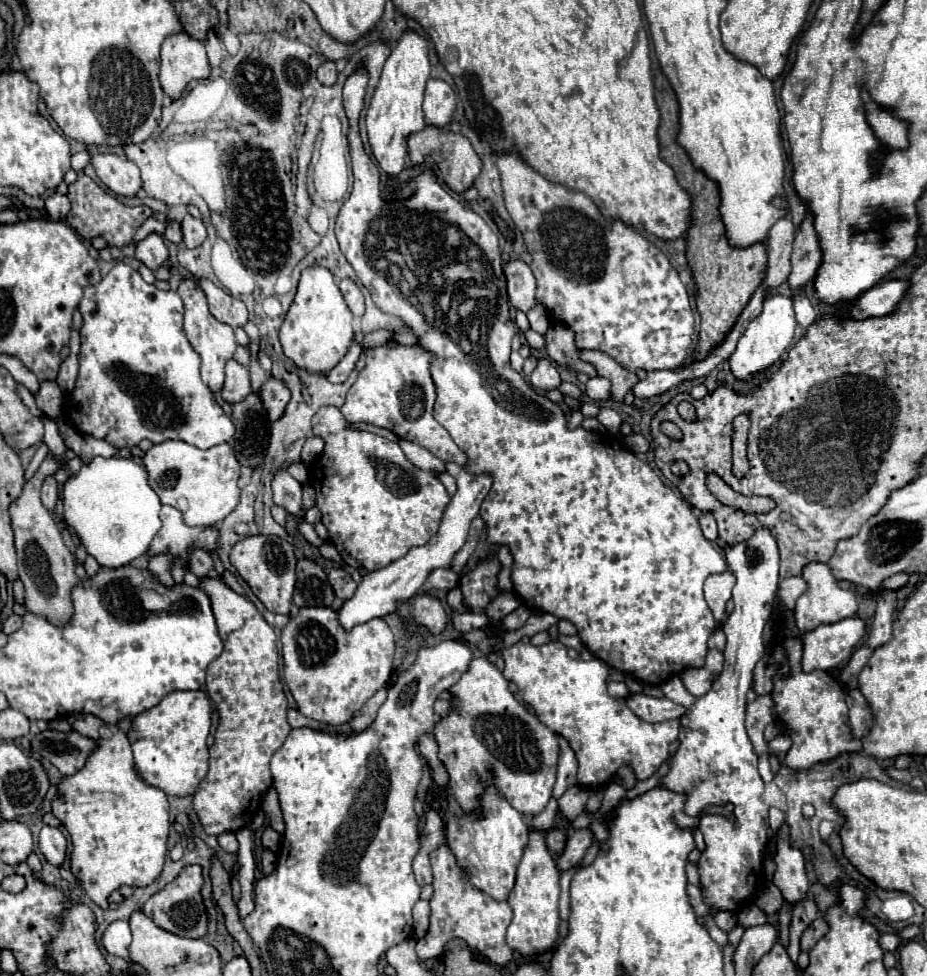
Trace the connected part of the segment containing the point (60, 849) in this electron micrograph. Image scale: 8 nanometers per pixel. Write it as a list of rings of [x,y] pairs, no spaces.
[[[43,826],[39,834],[39,852],[47,858],[51,866],[61,866],[67,854],[67,840],[65,836],[51,826]]]

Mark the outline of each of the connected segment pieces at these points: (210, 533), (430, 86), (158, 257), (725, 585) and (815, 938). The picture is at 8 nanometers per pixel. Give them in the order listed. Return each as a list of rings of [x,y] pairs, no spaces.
[[[161,506],[161,530],[153,538],[147,554],[171,554],[173,558],[179,558],[183,568],[189,568],[189,554],[195,548],[201,550],[217,550],[219,544],[219,530],[213,526],[187,526],[183,522],[183,516],[173,506]]]
[[[431,78],[427,82],[425,100],[423,100],[425,124],[445,128],[451,122],[453,112],[455,112],[455,92],[453,92],[453,88],[443,80]]]
[[[149,234],[135,248],[135,258],[153,272],[167,260],[167,256],[169,256],[169,250],[159,234]]]
[[[721,572],[721,574],[713,574],[705,580],[705,600],[713,612],[713,618],[717,622],[717,626],[721,628],[727,620],[727,600],[731,598],[731,590],[735,586],[735,576],[731,572]]]
[[[817,918],[817,920],[801,934],[801,950],[803,950],[803,952],[809,952],[827,932],[829,932],[829,924],[825,922],[825,918]]]

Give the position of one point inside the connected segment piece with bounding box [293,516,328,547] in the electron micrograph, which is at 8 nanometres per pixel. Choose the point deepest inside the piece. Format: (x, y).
(307, 530)

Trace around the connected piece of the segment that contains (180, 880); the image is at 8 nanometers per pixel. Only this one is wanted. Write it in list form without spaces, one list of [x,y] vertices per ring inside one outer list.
[[[187,866],[181,870],[181,874],[167,884],[163,890],[159,890],[157,894],[153,894],[145,906],[143,906],[143,914],[147,918],[151,918],[159,928],[183,936],[183,938],[203,938],[207,932],[207,912],[201,900],[201,868],[199,866]]]

